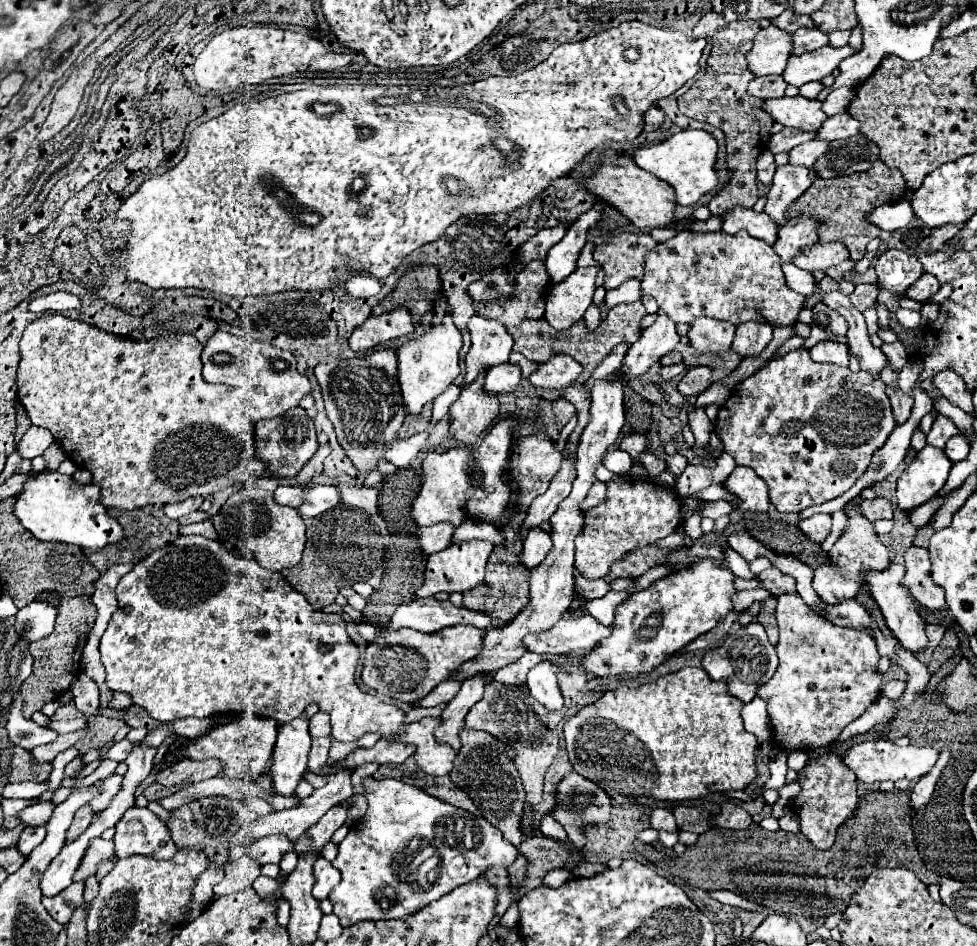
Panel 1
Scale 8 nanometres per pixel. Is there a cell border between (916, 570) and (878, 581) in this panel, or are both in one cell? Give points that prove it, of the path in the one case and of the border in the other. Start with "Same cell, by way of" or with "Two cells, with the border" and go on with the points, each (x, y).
Two cells, with the border (904, 565), (906, 572), (903, 576), (903, 579), (901, 580), (901, 586), (904, 586), (907, 589), (907, 592), (916, 600), (916, 603), (920, 607)

